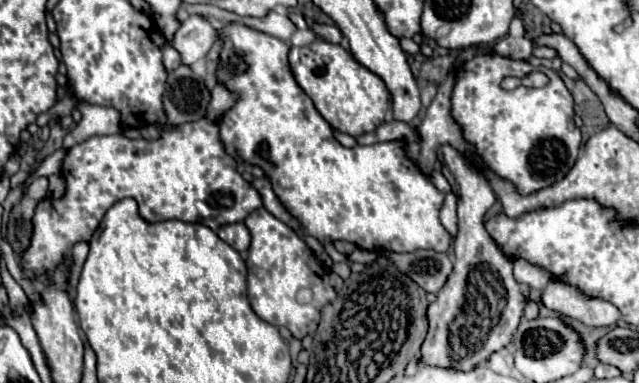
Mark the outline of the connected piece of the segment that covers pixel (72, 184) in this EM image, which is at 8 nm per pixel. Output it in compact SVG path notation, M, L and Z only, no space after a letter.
M200 119L194 123L178 125L174 131L162 131L162 137L158 141L146 141L144 137L128 139L126 135L96 135L88 141L74 145L66 151L64 165L62 165L62 177L66 179L66 195L62 199L44 199L34 215L34 233L32 233L32 245L22 257L22 267L26 273L30 273L36 281L46 283L48 275L54 271L56 263L62 261L64 255L70 253L74 243L78 241L90 241L94 229L98 227L104 213L120 199L134 197L140 207L140 215L146 221L158 221L156 209L164 211L164 219L182 219L188 223L196 223L198 219L210 221L216 219L218 229L228 223L240 223L250 215L254 209L262 207L260 193L236 171L236 159L226 153L226 147L222 149L220 129L216 121Z

